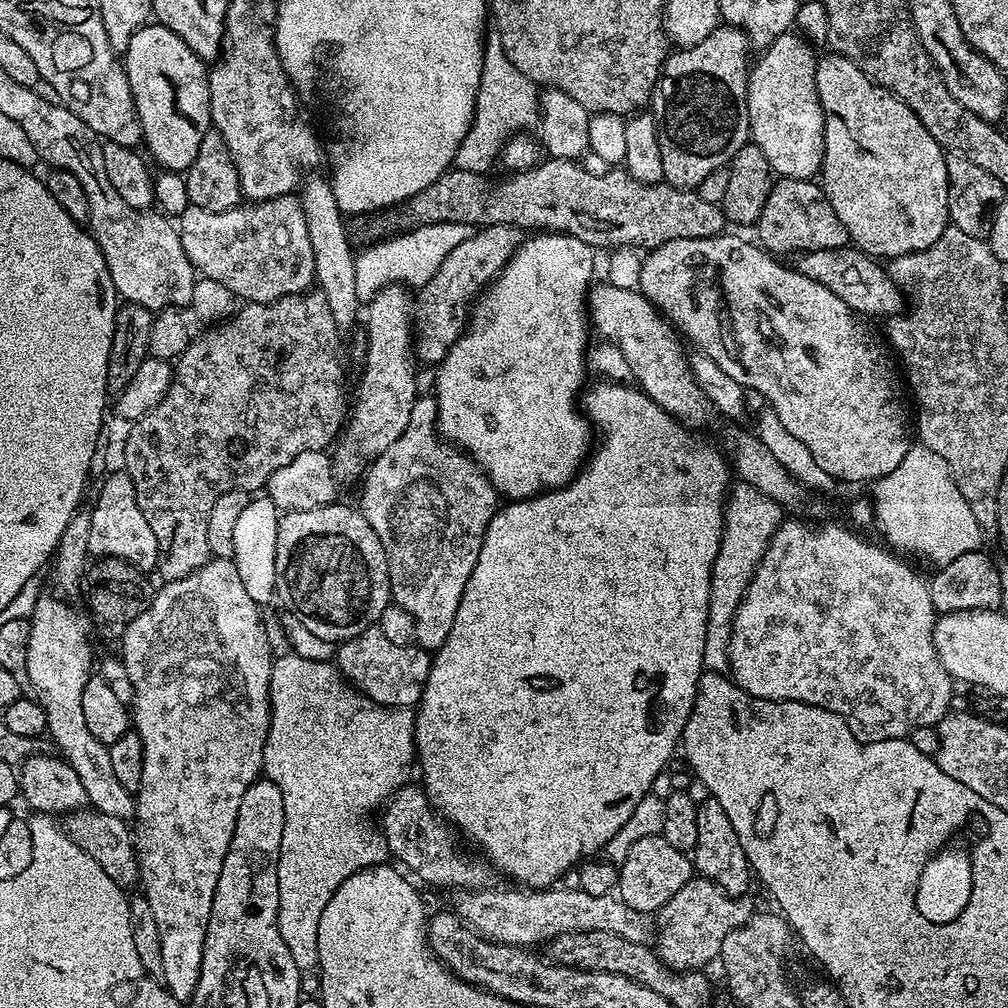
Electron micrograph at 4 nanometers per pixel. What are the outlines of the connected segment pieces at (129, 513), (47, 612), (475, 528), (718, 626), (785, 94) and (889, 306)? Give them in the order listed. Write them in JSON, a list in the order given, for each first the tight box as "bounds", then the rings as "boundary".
[{"bounds":[88,472,158,574],"boundary":[[[112,472],[100,484],[100,493],[90,505],[90,542],[88,555],[92,558],[118,558],[130,562],[140,572],[148,574],[156,568],[158,562],[158,538],[150,530],[150,522],[142,515],[138,498],[134,494],[134,482],[127,472]]]},{"bounds":[26,594,136,822],"boundary":[[[42,594],[36,600],[36,605],[32,611],[30,617],[30,623],[28,629],[30,630],[30,638],[28,639],[28,649],[26,650],[26,670],[28,671],[28,683],[31,691],[33,692],[35,699],[40,701],[42,710],[46,714],[46,722],[48,723],[46,732],[52,740],[56,743],[55,751],[69,764],[74,770],[74,774],[78,774],[78,778],[82,778],[82,787],[86,790],[86,798],[88,799],[89,805],[95,811],[101,812],[102,814],[114,814],[114,818],[120,818],[125,822],[131,821],[136,815],[136,798],[133,793],[126,790],[126,786],[122,786],[122,782],[118,782],[118,778],[114,778],[114,769],[110,762],[110,754],[108,753],[108,745],[104,744],[98,738],[94,738],[94,734],[90,734],[90,730],[86,726],[86,718],[82,715],[82,690],[86,690],[86,682],[92,675],[94,675],[94,660],[92,664],[92,624],[93,621],[90,619],[87,611],[79,612],[72,604],[67,604],[60,596],[48,596],[48,594]]]},{"bounds":[358,395,498,649],"boundary":[[[421,395],[414,402],[414,410],[410,410],[410,426],[402,430],[402,438],[398,438],[390,450],[371,461],[363,484],[364,493],[358,507],[366,522],[374,526],[374,534],[378,534],[386,550],[392,599],[397,605],[400,603],[413,620],[415,643],[421,648],[438,649],[442,642],[446,642],[450,626],[454,626],[454,614],[458,614],[462,590],[466,590],[470,570],[474,570],[474,562],[478,562],[478,550],[482,550],[486,526],[490,526],[490,518],[494,518],[498,507],[497,490],[471,456],[442,439],[436,426],[436,401],[431,395]]]},{"bounds":[704,482,782,674],"boundary":[[[743,482],[731,485],[724,505],[724,533],[718,550],[718,558],[714,562],[714,570],[710,578],[710,606],[708,607],[708,629],[704,639],[704,667],[721,674],[729,671],[728,643],[732,633],[733,616],[737,612],[742,597],[746,594],[752,575],[764,551],[772,540],[776,529],[782,523],[781,505],[775,504],[766,494],[762,494],[754,486]]]},{"bounds":[748,31,824,180],"boundary":[[[795,31],[783,32],[755,57],[748,73],[748,130],[751,143],[766,154],[773,173],[780,178],[812,180],[824,165],[824,111],[816,89],[817,53],[813,45]]]},{"bounds":[794,246,905,318],"boundary":[[[855,246],[834,250],[814,250],[803,253],[797,260],[800,260],[795,261],[794,264],[797,272],[806,274],[814,282],[826,286],[826,290],[838,294],[838,298],[842,298],[842,302],[846,302],[846,306],[850,306],[852,311],[861,317],[891,318],[905,311],[905,293],[900,285],[888,275],[887,267]]]}]

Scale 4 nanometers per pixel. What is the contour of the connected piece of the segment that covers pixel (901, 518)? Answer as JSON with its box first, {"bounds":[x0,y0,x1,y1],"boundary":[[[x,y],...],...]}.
{"bounds":[871,446,982,566],"boundary":[[[923,446],[909,447],[906,458],[898,462],[898,470],[890,470],[890,474],[875,481],[871,488],[875,523],[880,523],[893,549],[925,556],[932,566],[943,566],[981,547],[982,533],[978,522],[966,498],[962,498],[956,489],[948,467],[934,450]]]}

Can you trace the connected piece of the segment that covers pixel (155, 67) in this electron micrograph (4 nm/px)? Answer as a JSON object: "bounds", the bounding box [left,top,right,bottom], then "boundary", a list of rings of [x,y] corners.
{"bounds":[122,22,212,173],"boundary":[[[149,22],[130,38],[128,48],[122,53],[124,73],[128,75],[132,97],[136,103],[136,113],[140,119],[140,135],[143,147],[148,147],[147,155],[153,161],[157,160],[161,169],[185,173],[188,167],[198,158],[198,146],[202,146],[202,138],[212,128],[212,115],[210,114],[210,90],[208,89],[209,69],[205,61],[178,38],[166,26]]]}

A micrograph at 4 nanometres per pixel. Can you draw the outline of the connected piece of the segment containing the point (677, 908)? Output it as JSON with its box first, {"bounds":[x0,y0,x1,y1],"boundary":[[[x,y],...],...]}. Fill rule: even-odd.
{"bounds":[654,878,754,972],"boundary":[[[693,878],[662,906],[658,913],[658,935],[654,940],[654,951],[660,961],[675,972],[690,972],[703,969],[719,957],[726,934],[742,926],[754,911],[747,895],[727,896],[714,882]]]}

